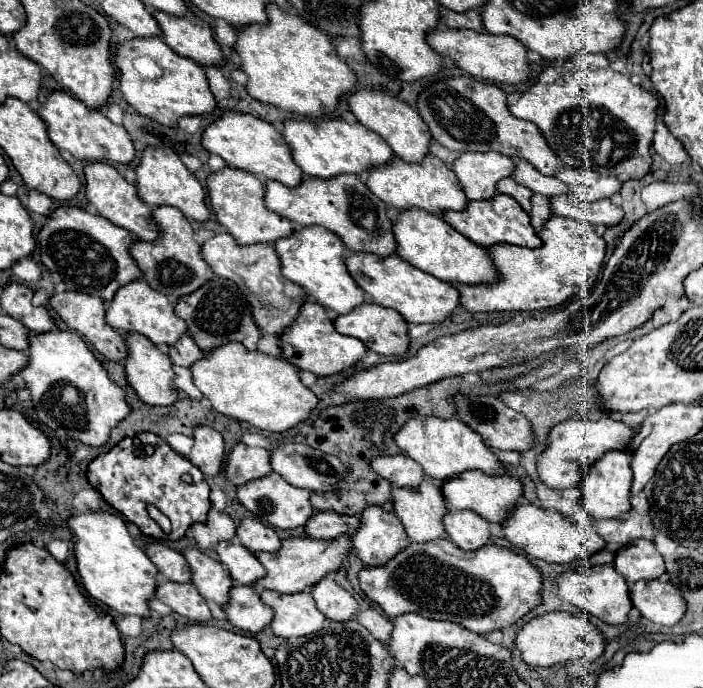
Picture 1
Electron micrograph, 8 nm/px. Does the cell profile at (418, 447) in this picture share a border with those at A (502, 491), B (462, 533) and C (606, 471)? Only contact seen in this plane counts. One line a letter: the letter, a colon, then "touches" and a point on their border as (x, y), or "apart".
A: touches (477, 470)
B: apart
C: apart

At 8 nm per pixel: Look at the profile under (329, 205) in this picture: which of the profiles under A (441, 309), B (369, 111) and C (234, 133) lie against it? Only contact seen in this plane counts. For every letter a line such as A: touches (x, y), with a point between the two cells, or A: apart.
A: touches (372, 253)
B: apart
C: touches (285, 184)

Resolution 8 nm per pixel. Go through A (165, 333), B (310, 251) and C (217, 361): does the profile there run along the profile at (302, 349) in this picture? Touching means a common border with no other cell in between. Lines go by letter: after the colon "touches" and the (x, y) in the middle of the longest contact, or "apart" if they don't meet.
A: apart
B: touches (322, 306)
C: touches (292, 363)

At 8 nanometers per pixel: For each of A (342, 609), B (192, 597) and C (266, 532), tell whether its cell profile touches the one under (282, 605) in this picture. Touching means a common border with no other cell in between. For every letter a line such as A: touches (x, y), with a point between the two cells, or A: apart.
A: touches (317, 606)
B: apart
C: apart

